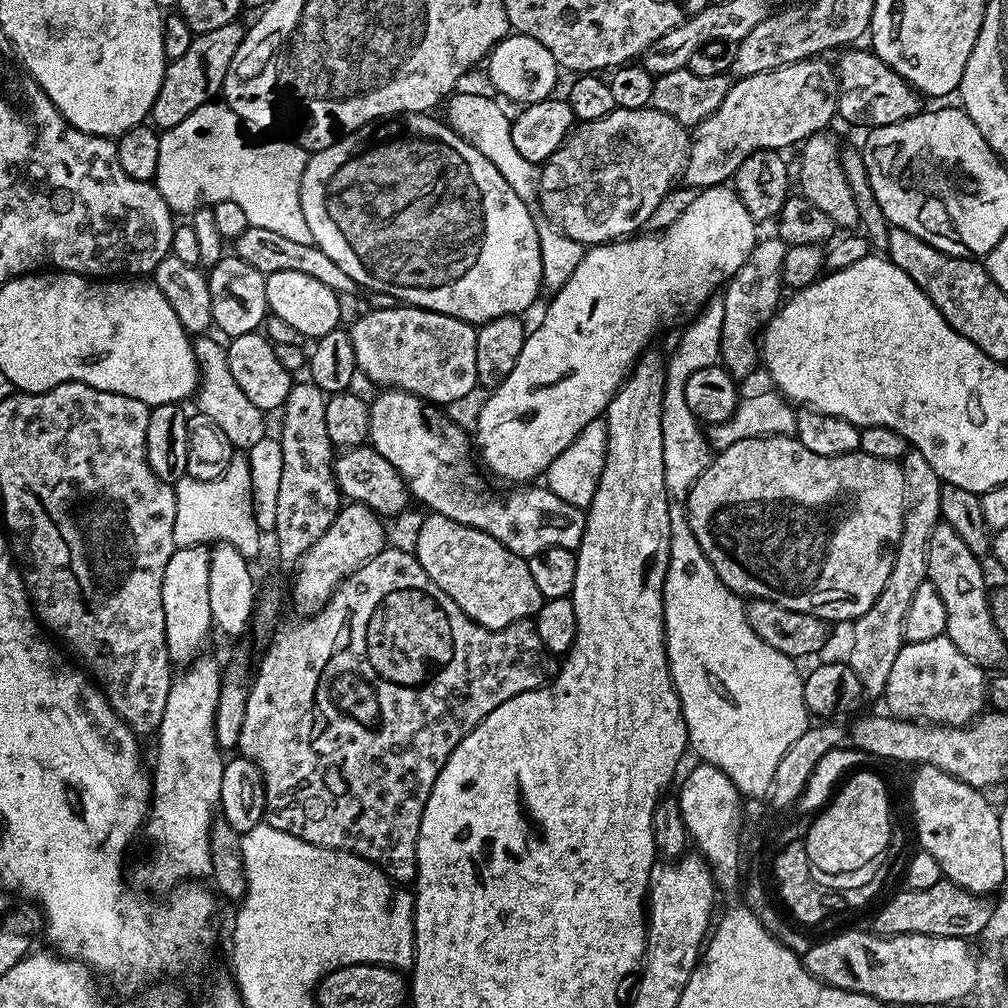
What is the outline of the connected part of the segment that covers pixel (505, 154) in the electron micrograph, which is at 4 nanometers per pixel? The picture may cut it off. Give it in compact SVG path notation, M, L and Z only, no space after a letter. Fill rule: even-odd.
M455 94L447 101L447 104L448 117L446 120L452 131L474 145L483 156L490 158L490 162L494 162L498 174L502 174L502 178L506 178L506 182L514 190L514 194L518 194L518 198L522 198L525 202L535 201L538 196L536 185L538 168L537 165L526 162L526 158L522 158L522 154L518 154L518 150L514 150L512 121L509 113L504 113L503 106L505 107L505 105L493 97L469 94Z

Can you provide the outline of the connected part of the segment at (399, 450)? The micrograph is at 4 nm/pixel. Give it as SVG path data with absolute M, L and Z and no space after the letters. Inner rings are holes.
M386 388L377 391L376 401L371 401L368 413L370 414L370 434L368 435L370 446L378 454L382 454L382 458L386 458L386 462L390 462L390 466L394 466L394 470L398 470L398 474L407 482L408 491L413 497L416 496L421 500L422 503L428 507L437 516L445 516L450 518L454 522L459 524L465 524L467 528L477 528L482 530L486 534L490 534L494 538L498 538L498 542L502 542L502 546L506 546L514 554L518 554L522 557L530 557L534 554L538 554L542 550L547 548L570 548L573 550L579 549L580 543L582 542L582 534L584 533L584 518L586 515L585 509L575 508L570 506L570 502L562 502L562 498L558 498L558 494L554 494L546 486L540 486L540 488L532 488L536 486L520 486L509 496L491 496L488 492L480 492L480 476L476 473L476 468L472 465L472 460L468 457L468 448L470 452L470 436L463 432L454 421L448 416L443 416L441 409L435 404L427 403L420 399L420 397L404 392L401 388Z

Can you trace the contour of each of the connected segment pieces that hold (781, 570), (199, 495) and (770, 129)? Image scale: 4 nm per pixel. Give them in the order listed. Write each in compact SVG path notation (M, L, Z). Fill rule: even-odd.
M795 435L743 438L713 455L712 462L694 482L686 507L690 530L694 538L698 538L702 554L706 554L718 578L737 596L778 602L778 606L786 606L786 610L814 614L829 622L835 620L854 622L862 614L866 614L870 606L874 606L878 594L882 594L882 586L886 586L886 578L890 578L904 521L904 479L900 467L890 466L886 458L874 458L874 454L861 451L837 456L814 454L814 450L806 450L806 446L802 446L802 442L797 440Z
M233 451L226 470L218 478L199 480L186 474L175 481L174 487L174 542L177 548L198 548L213 542L223 542L233 544L249 558L255 558L259 554L262 533L255 521L250 466L243 451Z
M802 60L737 79L718 110L691 129L683 183L693 184L696 190L727 185L751 152L763 148L785 150L815 132L825 131L827 124L838 116L836 100L840 97L840 82L835 67L824 60Z

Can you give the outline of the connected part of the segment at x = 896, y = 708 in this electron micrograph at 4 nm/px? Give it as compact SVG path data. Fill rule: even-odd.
M947 635L930 638L926 642L905 642L894 658L894 667L890 669L890 678L886 678L886 690L882 697L888 703L887 711L897 720L914 720L930 724L943 724L950 728L962 728L972 723L985 711L988 699L988 680L985 669L966 658Z

